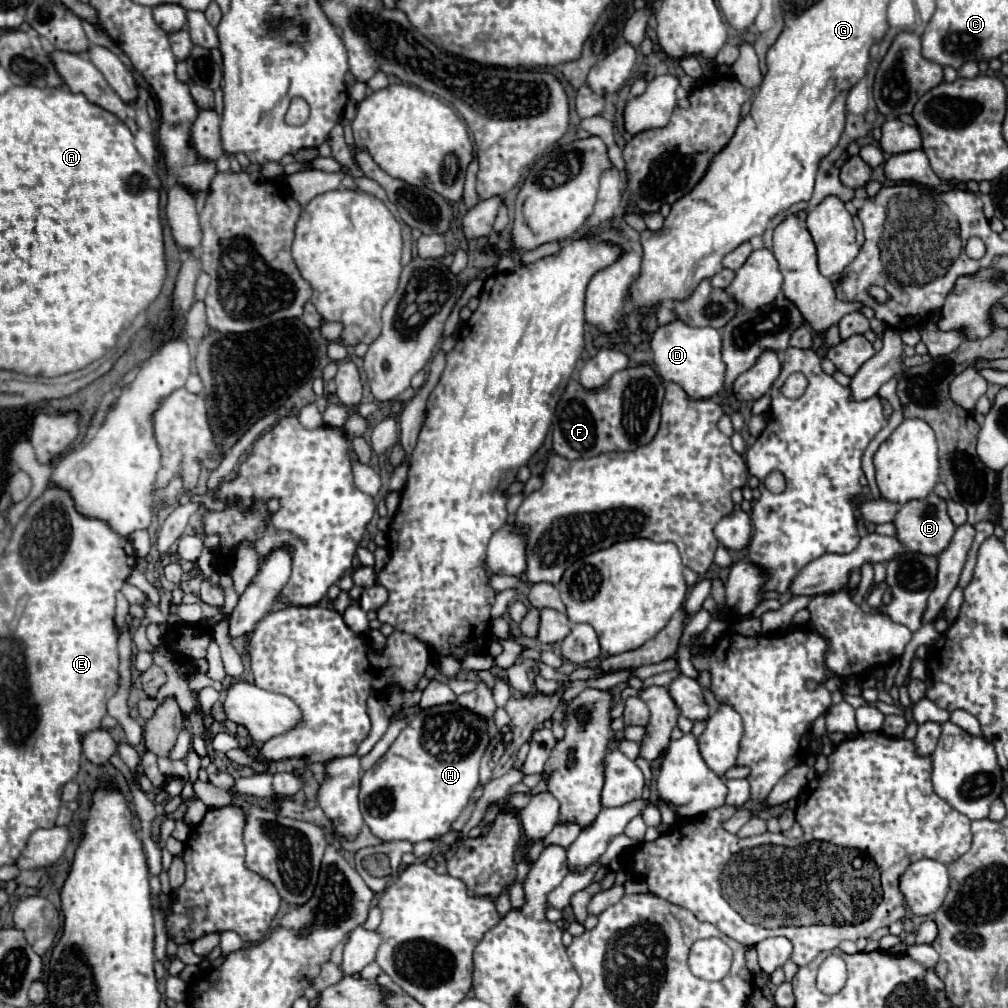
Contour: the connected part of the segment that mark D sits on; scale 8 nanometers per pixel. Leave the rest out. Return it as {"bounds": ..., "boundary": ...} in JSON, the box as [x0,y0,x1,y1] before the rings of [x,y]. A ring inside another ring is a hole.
{"bounds":[650,320,726,398],"boundary":[[[674,320],[654,332],[650,346],[658,374],[680,384],[690,398],[712,398],[722,390],[726,368],[722,362],[722,336],[716,328],[690,328],[682,320]]]}

